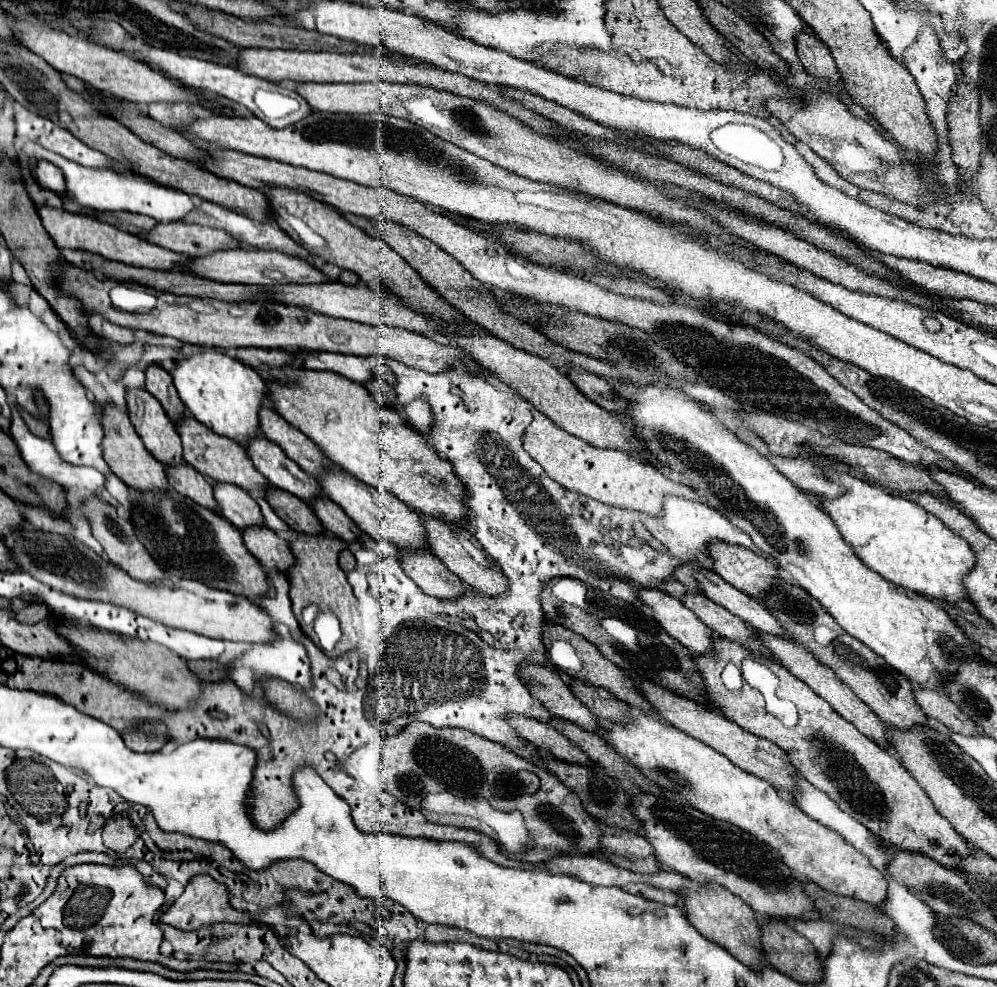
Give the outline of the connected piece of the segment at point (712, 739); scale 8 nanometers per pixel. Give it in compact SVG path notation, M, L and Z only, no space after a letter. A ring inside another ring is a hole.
M643 682L643 684L637 684L637 686L639 686L639 690L643 690L645 698L653 704L653 708L657 710L657 714L659 714L661 720L673 724L675 728L683 730L685 734L689 734L689 736L701 740L703 744L711 746L713 750L721 752L723 756L727 756L741 770L745 770L745 772L749 772L749 774L753 774L757 778L765 778L765 782L769 782L777 790L795 792L799 774L797 774L795 766L789 762L789 756L779 746L775 746L769 740L763 740L763 738L753 736L751 732L743 730L741 726L733 724L731 720L725 720L717 710L707 710L703 706L697 706L695 702L685 700L685 698L681 698L677 694L671 694L671 692L663 690L657 684Z

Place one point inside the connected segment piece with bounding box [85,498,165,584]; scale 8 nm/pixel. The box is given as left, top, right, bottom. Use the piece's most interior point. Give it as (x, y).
(117, 537)

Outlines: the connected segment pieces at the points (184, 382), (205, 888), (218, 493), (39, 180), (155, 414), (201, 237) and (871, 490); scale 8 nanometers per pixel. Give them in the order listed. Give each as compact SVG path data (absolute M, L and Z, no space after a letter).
M193 350L193 354L175 364L173 382L189 414L215 434L227 436L243 448L247 446L247 440L259 436L259 410L269 396L269 388L253 368L221 354L219 350Z
M195 876L191 878L191 882L187 884L183 896L179 896L165 914L161 914L159 922L175 926L183 932L193 932L199 930L201 926L209 926L209 924L217 924L217 922L235 922L235 924L251 924L255 922L253 916L249 912L237 912L231 908L229 898L227 898L227 888L221 886L219 882L213 882L213 878L209 876Z
M215 486L215 500L221 506L221 516L225 516L237 530L243 532L251 526L265 526L259 504L243 490L237 490L237 486Z
M37 160L37 166L33 170L33 182L43 190L49 190L57 196L65 196L65 176L55 164L47 160Z
M131 388L127 390L127 406L135 432L141 436L149 454L163 466L183 464L181 438L161 410L161 404L147 390Z
M173 222L173 224L157 224L153 232L147 234L149 242L157 244L177 244L177 246L165 246L169 250L177 250L189 256L209 256L217 252L217 248L231 250L241 248L241 244L231 238L225 230L207 228L199 224L185 224L185 222Z
M825 470L825 474L845 486L847 494L837 500L819 498L819 502L841 530L841 536L849 540L849 546L871 570L895 586L903 586L925 598L949 604L969 600L963 576L973 570L977 558L965 538L951 532L937 516L907 498L893 496L879 486L871 486L843 472Z

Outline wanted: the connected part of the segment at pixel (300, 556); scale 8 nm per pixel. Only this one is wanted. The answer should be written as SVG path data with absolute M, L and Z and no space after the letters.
M293 534L291 550L295 554L295 566L289 570L289 582L291 582L291 602L297 622L301 622L301 612L309 604L317 604L321 610L329 608L341 624L341 640L335 646L335 650L329 654L329 658L339 658L351 650L357 650L361 644L361 626L359 626L359 610L357 610L357 598L353 596L353 590L345 578L345 572L339 568L339 552L347 548L349 544L331 536L331 534L319 534L319 536L305 536L305 534Z

